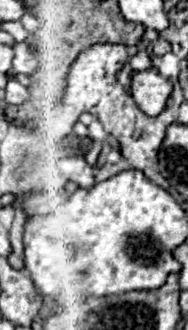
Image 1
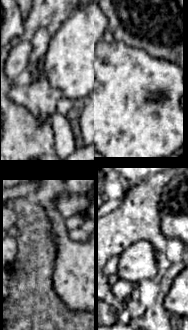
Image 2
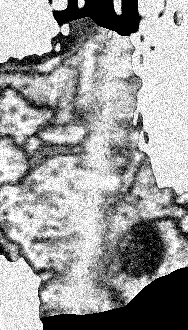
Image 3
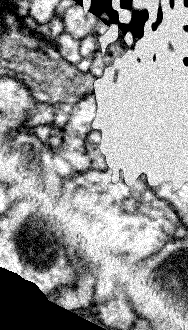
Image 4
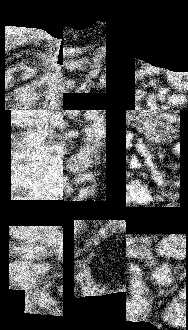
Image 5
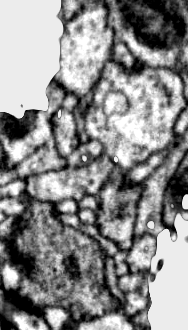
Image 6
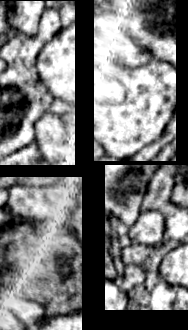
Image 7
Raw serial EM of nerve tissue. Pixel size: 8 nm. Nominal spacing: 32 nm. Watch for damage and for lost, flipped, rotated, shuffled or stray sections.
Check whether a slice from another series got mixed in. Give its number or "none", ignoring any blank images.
none

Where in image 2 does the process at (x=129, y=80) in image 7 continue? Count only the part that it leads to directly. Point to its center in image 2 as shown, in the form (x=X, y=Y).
(x=132, y=113)

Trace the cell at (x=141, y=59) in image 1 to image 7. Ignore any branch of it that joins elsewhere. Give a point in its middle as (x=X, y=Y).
(x=134, y=254)

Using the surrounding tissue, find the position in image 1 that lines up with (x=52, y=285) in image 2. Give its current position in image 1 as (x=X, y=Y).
(x=72, y=64)

